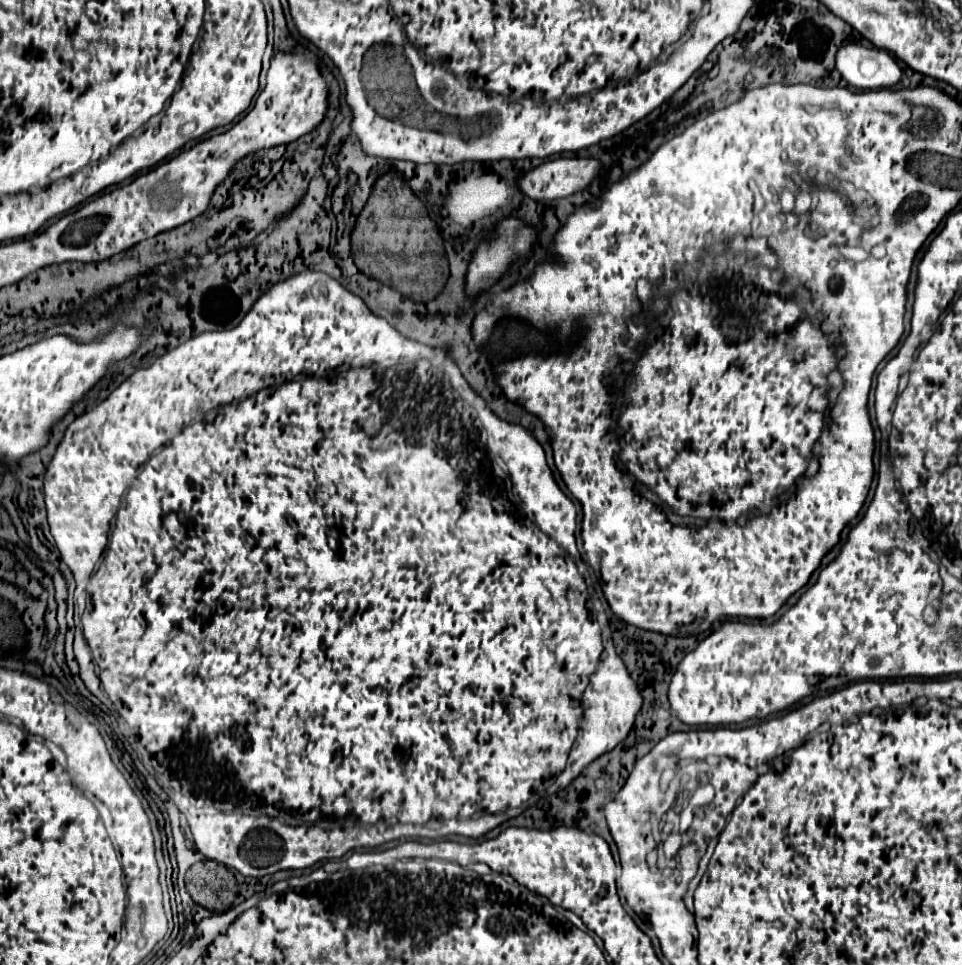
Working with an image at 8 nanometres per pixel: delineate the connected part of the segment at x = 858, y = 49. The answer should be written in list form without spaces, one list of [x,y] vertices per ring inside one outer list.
[[[862,45],[840,47],[836,69],[858,89],[888,89],[902,79],[902,73],[888,51]]]

